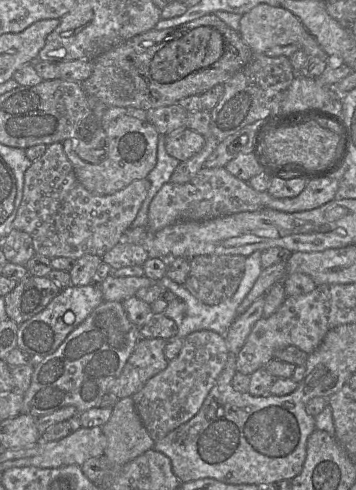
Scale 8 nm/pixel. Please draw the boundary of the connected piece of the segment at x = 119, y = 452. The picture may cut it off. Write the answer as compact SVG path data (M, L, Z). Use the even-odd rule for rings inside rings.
M132 397L117 400L102 430L106 436L104 455L113 466L122 467L144 452L154 449L155 441L143 425Z

